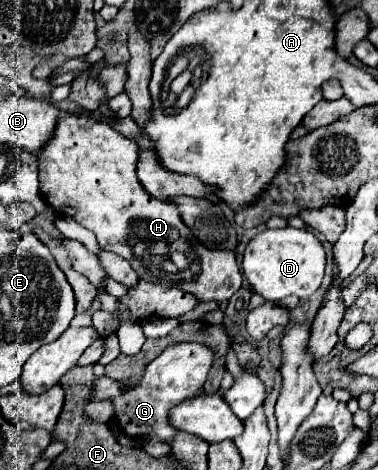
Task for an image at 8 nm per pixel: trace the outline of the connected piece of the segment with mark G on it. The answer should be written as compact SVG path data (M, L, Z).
M175 344L169 346L159 358L155 358L143 372L143 380L135 384L135 388L123 392L119 388L119 384L111 378L99 378L95 382L93 400L111 400L115 406L115 416L113 420L117 422L117 426L127 432L129 436L137 436L143 438L145 434L151 436L159 436L163 442L173 438L173 434L177 432L171 424L169 424L169 410L183 402L185 398L197 396L201 394L203 382L207 378L207 372L211 368L213 362L213 352L207 346L201 344Z

